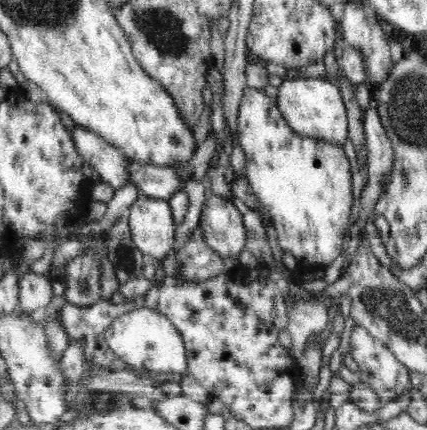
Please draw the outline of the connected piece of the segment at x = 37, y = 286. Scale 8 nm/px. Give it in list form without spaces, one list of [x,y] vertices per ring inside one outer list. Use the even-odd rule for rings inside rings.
[[[31,270],[20,278],[19,291],[18,309],[25,314],[31,314],[33,311],[43,312],[54,296],[49,279]]]

